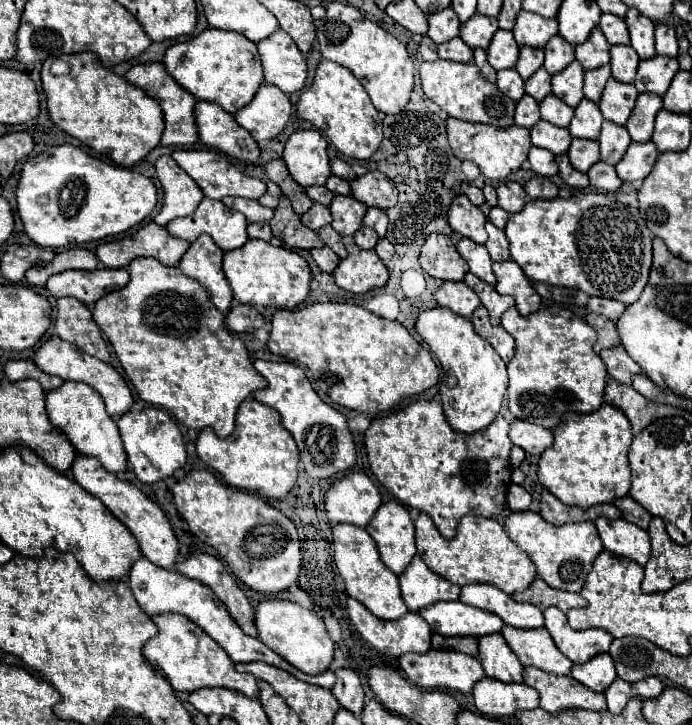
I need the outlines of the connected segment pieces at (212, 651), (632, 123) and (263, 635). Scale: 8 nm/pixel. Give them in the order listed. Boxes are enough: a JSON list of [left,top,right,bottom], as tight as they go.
[[143,613,259,699],[627,93,663,143],[255,599,335,675]]

